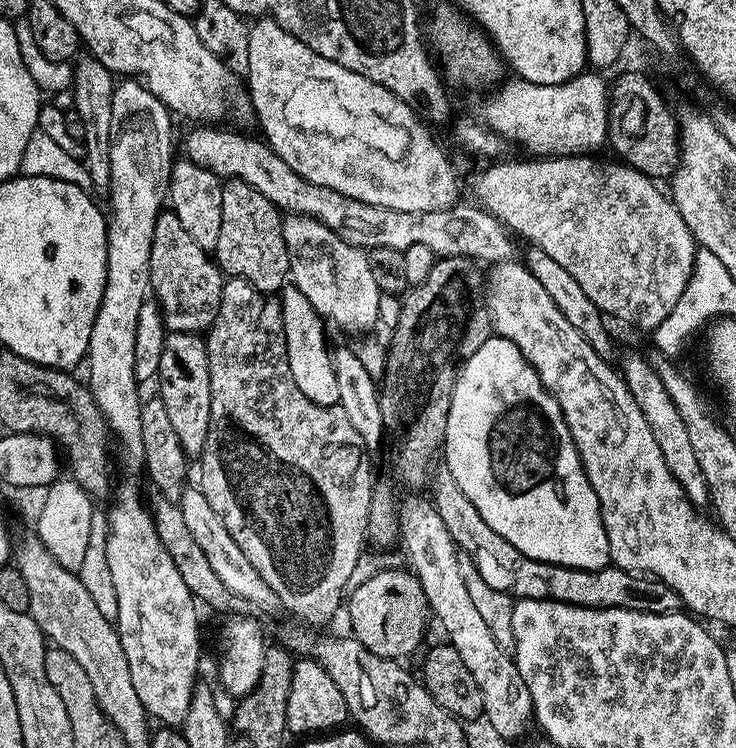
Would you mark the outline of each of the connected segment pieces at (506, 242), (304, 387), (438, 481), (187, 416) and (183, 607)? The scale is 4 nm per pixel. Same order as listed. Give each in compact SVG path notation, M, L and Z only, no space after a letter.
M196 126L192 133L184 140L183 155L198 166L210 170L215 176L229 180L241 180L250 186L254 186L261 194L276 205L277 208L288 214L297 216L313 216L320 220L330 230L334 230L346 243L355 248L371 250L378 247L390 247L391 250L405 252L410 246L426 246L436 252L437 257L445 256L470 256L477 262L499 262L513 259L517 254L512 245L513 237L509 229L501 224L497 216L491 216L483 206L471 208L468 204L457 202L451 208L442 210L426 210L425 212L407 212L406 210L390 210L386 206L374 206L370 202L362 202L358 198L350 198L338 194L329 188L319 188L309 180L303 180L263 139L255 140L252 136L243 136L240 132L219 132L216 126Z
M295 286L285 287L279 301L290 374L294 374L294 382L298 382L298 390L302 390L302 394L306 394L310 402L323 408L339 405L338 382L334 378L332 369L332 352L330 347L328 348L327 338L324 337L325 321L320 313L316 312L310 298L306 298L306 294L302 294L302 290L298 290Z
M440 466L433 476L431 473L430 484L431 480L432 503L442 516L457 549L472 559L478 574L482 574L482 579L486 581L486 586L494 586L494 590L506 592L516 600L557 600L583 608L629 608L654 614L681 611L679 594L661 580L627 572L615 566L578 570L523 556L518 549L510 546L510 542L506 542L506 538L502 538L502 534L486 526L486 518L482 518L482 514L474 510L474 502L462 494L458 482L454 482L454 474L450 474L447 466Z
M183 330L168 332L155 379L160 382L158 397L170 418L170 426L174 426L174 434L204 432L204 424L210 426L210 358L203 335Z
M124 480L115 485L114 495L111 497L112 509L106 512L106 523L108 525L108 537L106 538L106 562L110 562L110 578L114 578L114 594L118 594L118 618L114 621L116 633L120 635L122 642L122 650L126 650L126 666L130 666L130 678L134 681L134 691L138 694L138 698L142 698L142 706L147 710L149 717L153 721L158 721L164 726L180 726L183 725L186 714L190 710L190 702L192 692L198 683L196 671L200 668L200 630L202 623L194 616L194 608L197 601L194 599L192 592L186 586L186 582L182 582L182 574L178 574L178 566L174 566L174 558L170 558L170 554L166 550L166 546L162 546L162 542L158 538L158 530L156 523L152 520L152 513L146 507L146 500L140 497L140 488L132 480Z

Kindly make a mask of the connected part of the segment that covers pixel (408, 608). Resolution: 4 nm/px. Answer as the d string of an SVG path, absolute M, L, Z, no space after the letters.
M388 568L368 576L356 589L351 589L346 600L348 620L352 623L351 635L370 654L378 654L387 660L403 661L424 640L424 631L430 622L430 607L423 593L419 578L411 571Z

